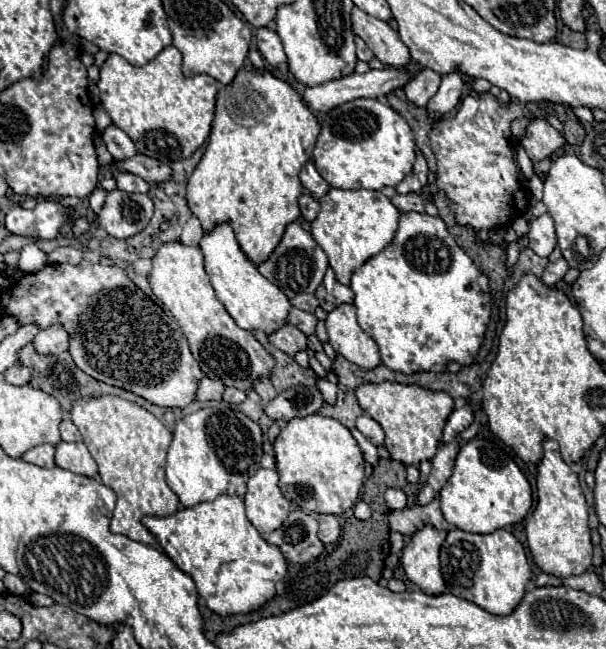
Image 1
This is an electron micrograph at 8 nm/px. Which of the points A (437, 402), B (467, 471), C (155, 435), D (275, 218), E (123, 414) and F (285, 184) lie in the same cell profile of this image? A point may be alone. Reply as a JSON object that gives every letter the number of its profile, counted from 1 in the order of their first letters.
{"A":1,"B":2,"C":3,"D":4,"E":3,"F":4}

